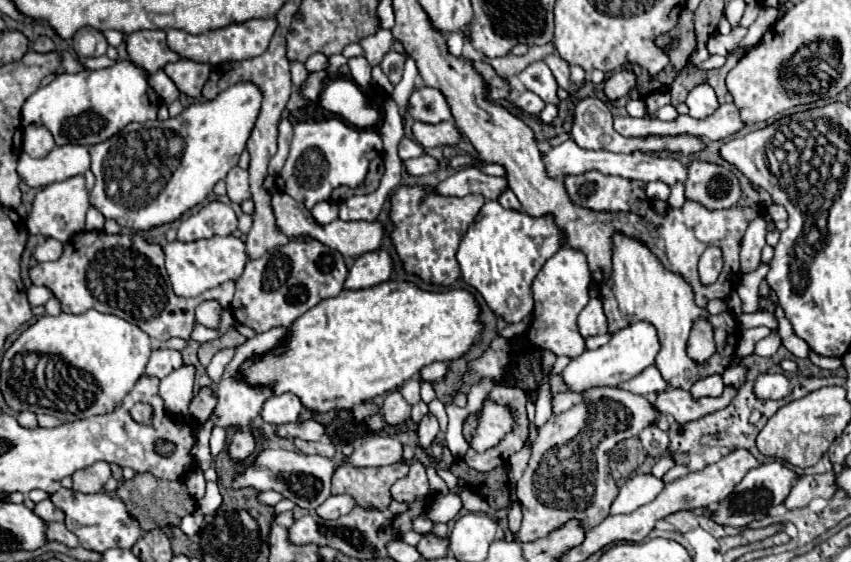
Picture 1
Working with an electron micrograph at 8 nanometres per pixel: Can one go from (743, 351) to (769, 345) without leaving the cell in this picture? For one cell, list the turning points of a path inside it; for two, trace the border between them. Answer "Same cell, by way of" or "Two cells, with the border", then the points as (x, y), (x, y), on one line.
Two cells, with the border (754, 353), (756, 344), (760, 340), (766, 338), (766, 336), (769, 336), (771, 330)

